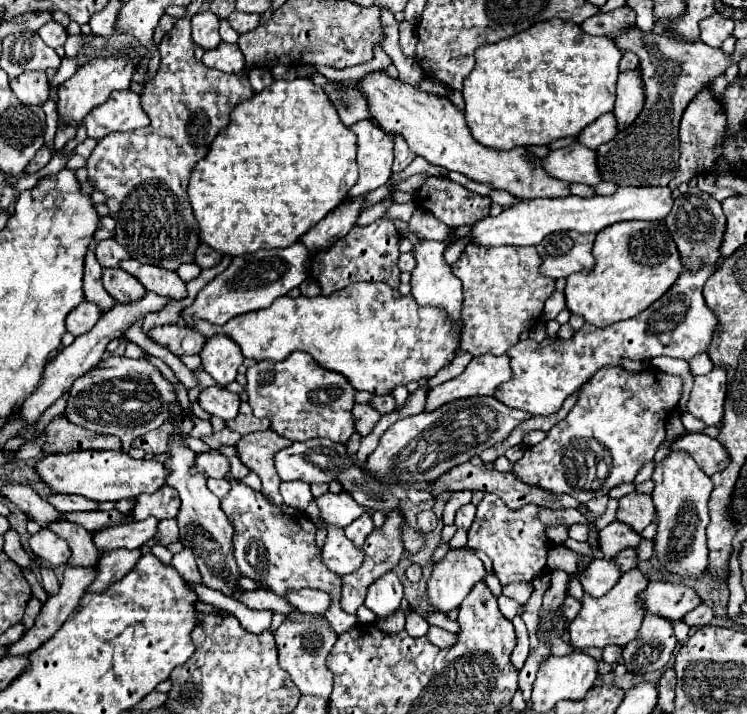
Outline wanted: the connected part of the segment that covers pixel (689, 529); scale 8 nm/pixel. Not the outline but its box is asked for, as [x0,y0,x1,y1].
[651,450,713,576]

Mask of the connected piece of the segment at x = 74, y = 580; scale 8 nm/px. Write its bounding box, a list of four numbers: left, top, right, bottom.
[9,566,97,656]

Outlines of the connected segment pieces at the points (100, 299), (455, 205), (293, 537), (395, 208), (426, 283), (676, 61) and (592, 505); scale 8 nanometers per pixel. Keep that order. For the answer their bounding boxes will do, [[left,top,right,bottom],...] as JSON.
[[83,250,115,314],[415,176,491,228],[221,486,357,634],[383,202,413,222],[411,242,463,326],[595,24,731,186],[585,496,609,516]]

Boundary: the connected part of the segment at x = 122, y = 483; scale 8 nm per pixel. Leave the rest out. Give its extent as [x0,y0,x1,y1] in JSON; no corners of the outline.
[37,450,167,502]

